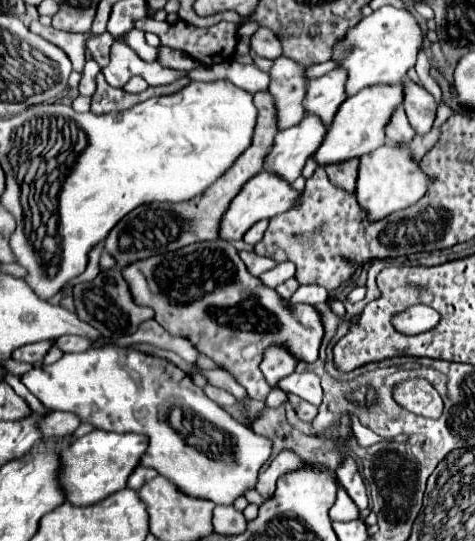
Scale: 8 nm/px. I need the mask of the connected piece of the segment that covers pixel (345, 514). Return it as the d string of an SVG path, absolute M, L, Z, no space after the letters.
M337 482L337 498L329 511L329 516L332 521L348 522L361 520L364 523L361 514L359 514L359 508L353 504L353 500L349 498L349 494L345 492L345 488L339 482Z

